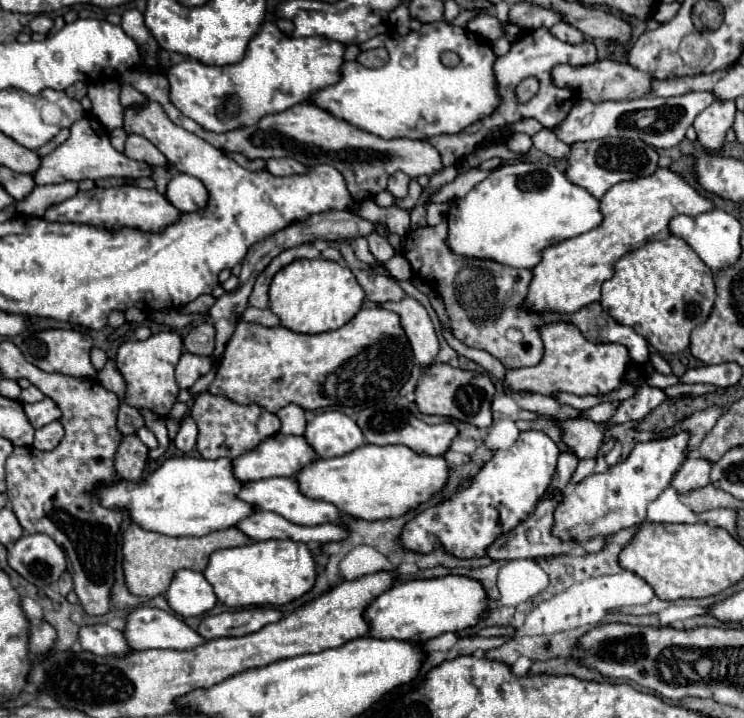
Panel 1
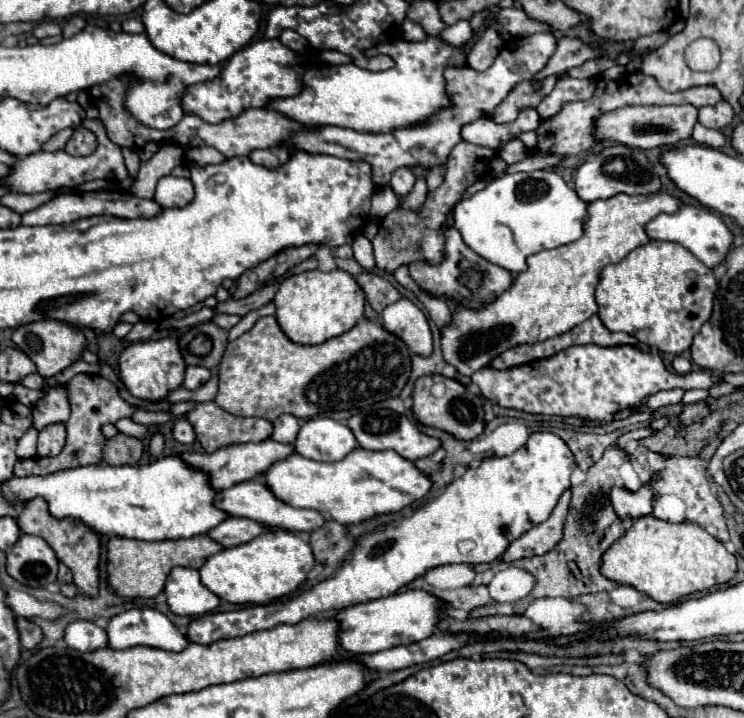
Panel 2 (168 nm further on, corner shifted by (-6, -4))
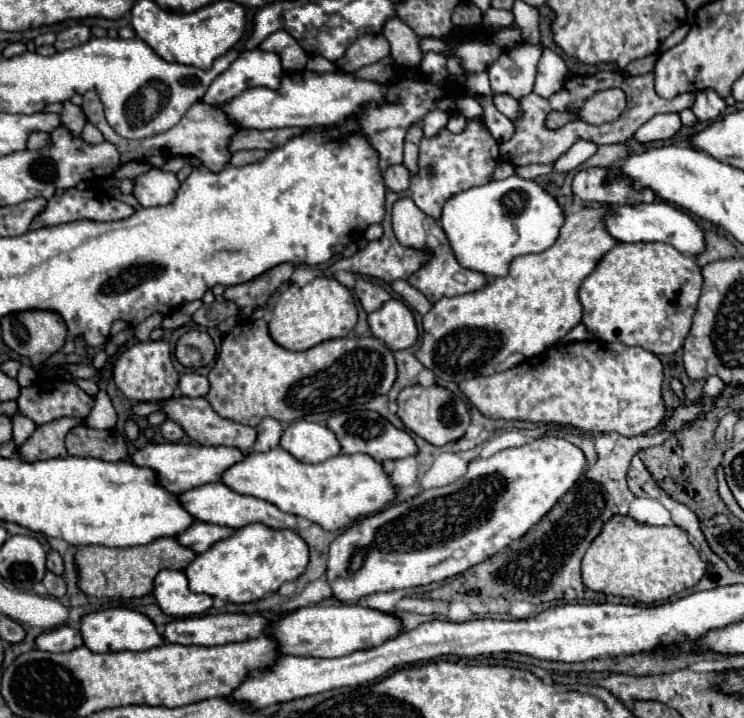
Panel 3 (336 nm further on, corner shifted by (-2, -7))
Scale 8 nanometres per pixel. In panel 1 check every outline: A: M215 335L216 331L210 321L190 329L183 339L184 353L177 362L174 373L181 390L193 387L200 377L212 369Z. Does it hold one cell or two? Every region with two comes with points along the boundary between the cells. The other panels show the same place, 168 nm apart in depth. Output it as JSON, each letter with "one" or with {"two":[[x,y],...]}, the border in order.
{"A":{"two":[[184,350],[198,354],[211,356]]}}

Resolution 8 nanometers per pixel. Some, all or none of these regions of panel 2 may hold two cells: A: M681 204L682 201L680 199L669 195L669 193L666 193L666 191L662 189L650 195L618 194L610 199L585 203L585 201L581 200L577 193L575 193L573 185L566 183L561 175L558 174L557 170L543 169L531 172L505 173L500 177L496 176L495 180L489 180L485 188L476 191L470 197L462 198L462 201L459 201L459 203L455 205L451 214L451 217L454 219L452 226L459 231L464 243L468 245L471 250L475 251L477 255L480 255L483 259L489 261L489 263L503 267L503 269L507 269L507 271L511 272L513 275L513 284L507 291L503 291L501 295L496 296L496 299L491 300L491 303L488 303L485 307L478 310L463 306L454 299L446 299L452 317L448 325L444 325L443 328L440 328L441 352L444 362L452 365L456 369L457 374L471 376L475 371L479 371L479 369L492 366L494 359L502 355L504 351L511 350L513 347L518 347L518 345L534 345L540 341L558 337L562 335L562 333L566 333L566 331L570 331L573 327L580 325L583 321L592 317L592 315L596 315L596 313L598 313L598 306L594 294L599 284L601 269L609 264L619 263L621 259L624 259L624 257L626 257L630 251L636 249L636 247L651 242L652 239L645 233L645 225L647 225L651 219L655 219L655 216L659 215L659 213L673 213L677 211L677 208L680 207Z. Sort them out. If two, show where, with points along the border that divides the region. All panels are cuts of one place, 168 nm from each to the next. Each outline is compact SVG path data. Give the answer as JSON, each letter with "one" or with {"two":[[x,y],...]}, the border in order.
{"A":{"two":[[587,203],[582,234],[578,238],[531,254],[525,260],[526,267],[513,275]]}}

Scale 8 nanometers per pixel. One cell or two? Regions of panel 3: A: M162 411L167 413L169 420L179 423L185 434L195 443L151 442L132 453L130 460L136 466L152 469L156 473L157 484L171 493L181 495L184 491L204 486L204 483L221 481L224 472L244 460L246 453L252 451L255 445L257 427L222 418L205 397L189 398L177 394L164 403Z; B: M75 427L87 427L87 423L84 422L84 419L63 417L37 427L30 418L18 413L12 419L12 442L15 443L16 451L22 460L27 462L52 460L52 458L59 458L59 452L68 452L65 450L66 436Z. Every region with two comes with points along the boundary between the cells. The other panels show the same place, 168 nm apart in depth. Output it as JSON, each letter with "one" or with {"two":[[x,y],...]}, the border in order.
{"A":{"two":[[195,443],[198,442],[201,445],[208,446],[229,445],[246,452]]},"B":{"two":[[38,427],[26,438],[18,452]]}}

